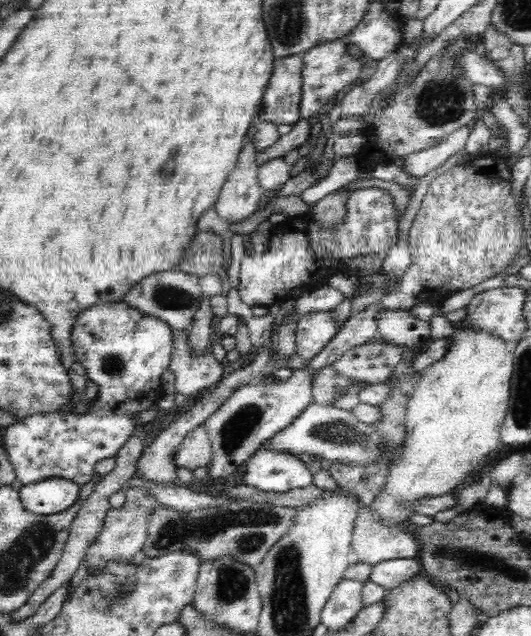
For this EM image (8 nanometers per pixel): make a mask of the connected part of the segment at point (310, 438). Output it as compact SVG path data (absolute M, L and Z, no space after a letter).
M312 401L306 405L304 411L290 421L284 429L272 435L270 440L260 444L258 451L280 452L293 455L297 458L301 454L309 454L316 460L332 463L344 463L347 467L352 465L367 465L380 463L387 459L389 467L396 467L404 457L405 442L400 446L388 450L385 447L384 438L375 431L372 424L362 423L352 412L340 409L335 406L316 404Z

